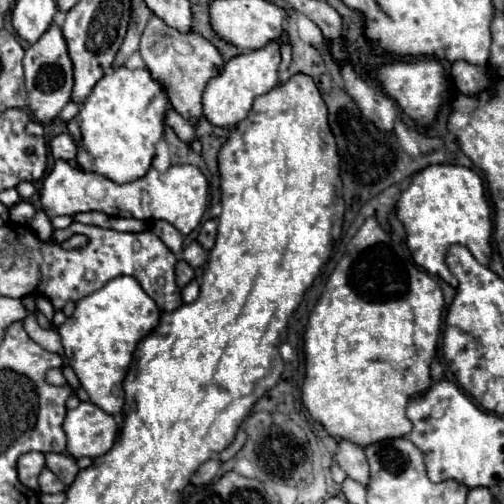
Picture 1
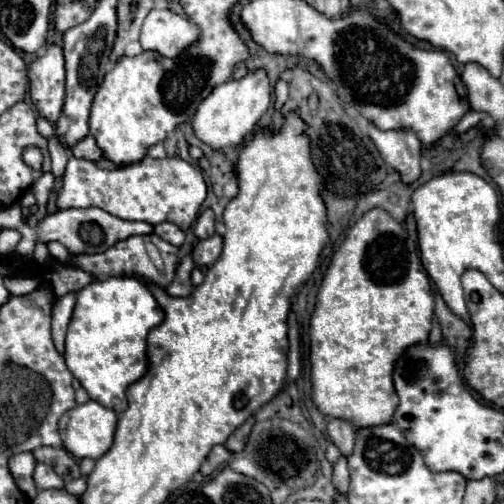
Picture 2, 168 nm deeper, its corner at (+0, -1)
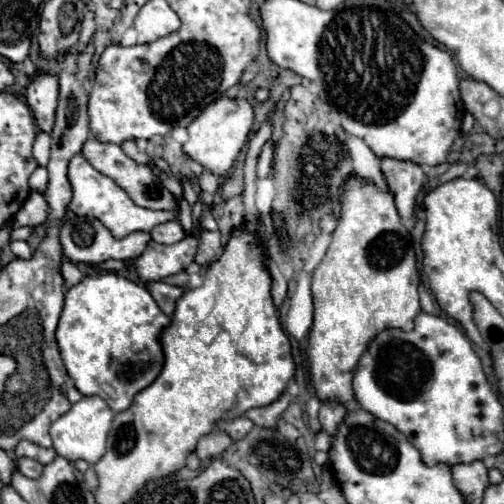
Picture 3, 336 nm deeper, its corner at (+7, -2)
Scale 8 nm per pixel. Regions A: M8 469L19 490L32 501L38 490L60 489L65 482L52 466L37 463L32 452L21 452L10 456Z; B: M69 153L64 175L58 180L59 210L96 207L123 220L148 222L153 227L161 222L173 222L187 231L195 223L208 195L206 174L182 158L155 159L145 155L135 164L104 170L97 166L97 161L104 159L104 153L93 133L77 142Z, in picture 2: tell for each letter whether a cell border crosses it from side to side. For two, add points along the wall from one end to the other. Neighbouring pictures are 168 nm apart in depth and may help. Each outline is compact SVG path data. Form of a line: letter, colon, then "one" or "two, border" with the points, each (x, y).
A: two, border (38, 463), (32, 471), (32, 480), (38, 489)
B: two, border (71, 154), (91, 159), (96, 163)

